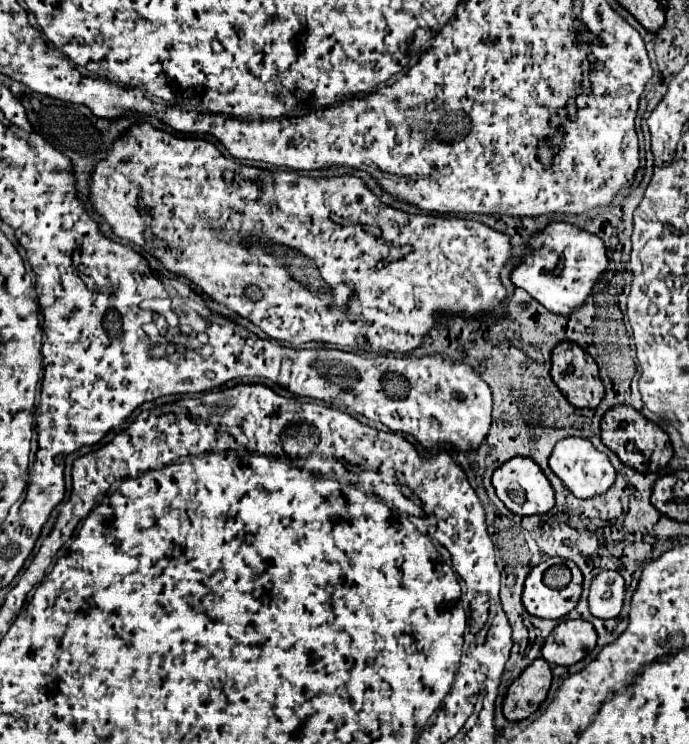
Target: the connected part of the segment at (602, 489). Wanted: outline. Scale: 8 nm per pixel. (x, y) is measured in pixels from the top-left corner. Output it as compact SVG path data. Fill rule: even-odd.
M566 437L566 439L558 441L552 455L548 457L548 465L550 465L552 473L578 499L590 499L594 495L606 493L616 479L616 471L614 471L610 459L606 457L606 453L598 451L588 439L582 439L582 437Z

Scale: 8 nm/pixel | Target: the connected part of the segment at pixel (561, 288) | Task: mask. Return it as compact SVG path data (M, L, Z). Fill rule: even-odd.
M552 221L542 231L534 233L526 245L532 247L532 251L528 251L510 273L512 283L530 293L548 311L562 315L578 309L586 301L596 279L606 271L608 265L602 239L564 221Z

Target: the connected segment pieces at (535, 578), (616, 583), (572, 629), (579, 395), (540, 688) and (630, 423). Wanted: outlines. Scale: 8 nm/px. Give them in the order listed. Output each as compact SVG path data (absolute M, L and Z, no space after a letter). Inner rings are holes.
M552 557L548 561L532 567L530 575L524 581L522 605L534 617L562 619L576 607L576 603L580 599L580 593L582 593L582 571L572 561L566 561L566 559L560 559L560 557ZM554 563L564 563L572 571L570 585L560 589L560 591L554 591L554 589L546 587L542 583L544 571L550 565L554 565Z
M600 571L590 585L590 613L598 619L614 619L620 615L624 599L624 579L618 571Z
M582 619L560 621L546 637L542 645L542 657L552 665L574 665L594 647L596 631L592 623Z
M560 341L552 351L552 379L556 387L562 391L562 395L574 405L574 407L598 407L598 403L604 397L604 387L598 377L598 365L580 345L572 341Z
M538 657L534 659L518 679L512 681L508 693L504 697L504 717L508 721L520 721L532 715L540 703L546 699L548 687L552 683L552 669L550 665Z
M610 409L602 417L602 441L612 449L622 463L634 467L636 471L658 471L672 459L672 445L668 435L652 421L648 421L636 409Z

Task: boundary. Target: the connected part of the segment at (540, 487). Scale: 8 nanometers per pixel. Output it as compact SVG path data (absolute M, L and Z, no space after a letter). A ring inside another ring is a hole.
M514 457L500 465L492 475L498 499L516 515L542 515L554 507L554 491L542 469L530 457Z

